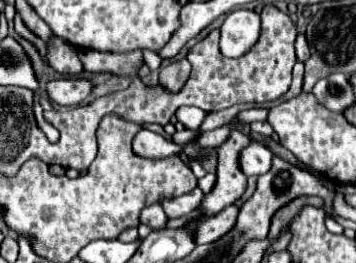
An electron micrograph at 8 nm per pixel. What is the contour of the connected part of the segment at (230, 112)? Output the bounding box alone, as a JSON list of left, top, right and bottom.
[198,105,248,137]

